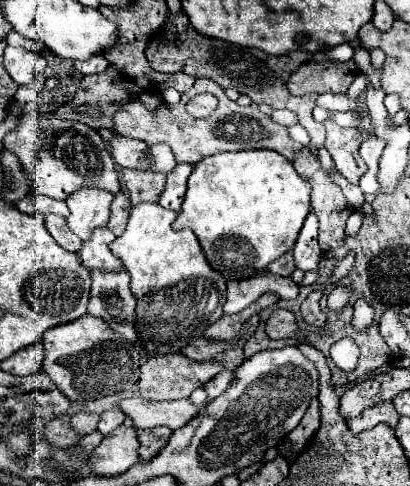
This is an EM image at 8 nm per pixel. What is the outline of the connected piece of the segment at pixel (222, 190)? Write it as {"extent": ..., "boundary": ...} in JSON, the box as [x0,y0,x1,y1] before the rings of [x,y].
{"extent":[173,150,311,278],"boundary":[[[243,150],[243,152],[223,152],[203,158],[189,176],[187,194],[183,208],[173,222],[173,230],[189,228],[197,234],[201,248],[209,264],[229,278],[249,278],[259,270],[267,268],[273,260],[293,248],[299,228],[309,214],[311,186],[297,174],[293,164],[273,150]]]}

